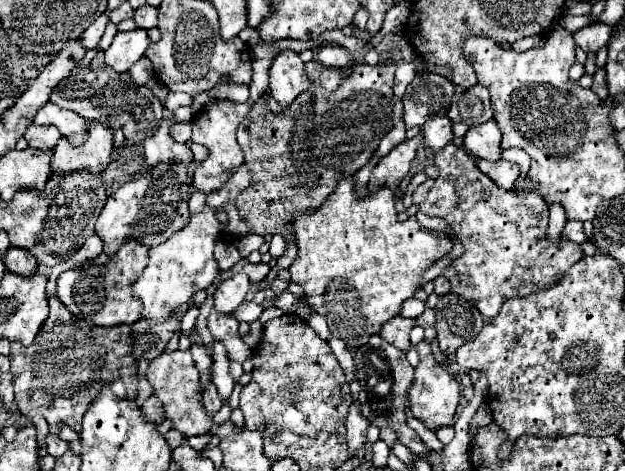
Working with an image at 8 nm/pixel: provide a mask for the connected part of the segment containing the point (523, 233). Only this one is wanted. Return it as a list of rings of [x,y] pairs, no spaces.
[[[447,143],[441,151],[437,151],[433,161],[439,169],[439,177],[435,179],[435,185],[427,193],[425,201],[419,203],[419,211],[429,217],[443,217],[453,227],[459,243],[463,245],[463,255],[453,259],[441,275],[447,277],[447,281],[451,283],[453,293],[469,299],[485,317],[497,315],[501,303],[509,297],[529,295],[541,287],[553,285],[573,263],[577,263],[577,259],[583,257],[583,251],[577,243],[563,239],[559,243],[553,243],[547,239],[545,229],[549,209],[537,191],[515,193],[497,189],[497,185],[479,171],[473,157],[467,155],[463,147],[457,147],[453,143]]]

